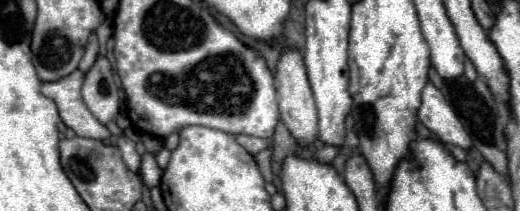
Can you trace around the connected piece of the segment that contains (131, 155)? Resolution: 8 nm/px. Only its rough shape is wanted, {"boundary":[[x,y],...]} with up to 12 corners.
{"boundary":[[118,138],[118,148],[126,166],[138,174],[140,154],[128,138]]}

